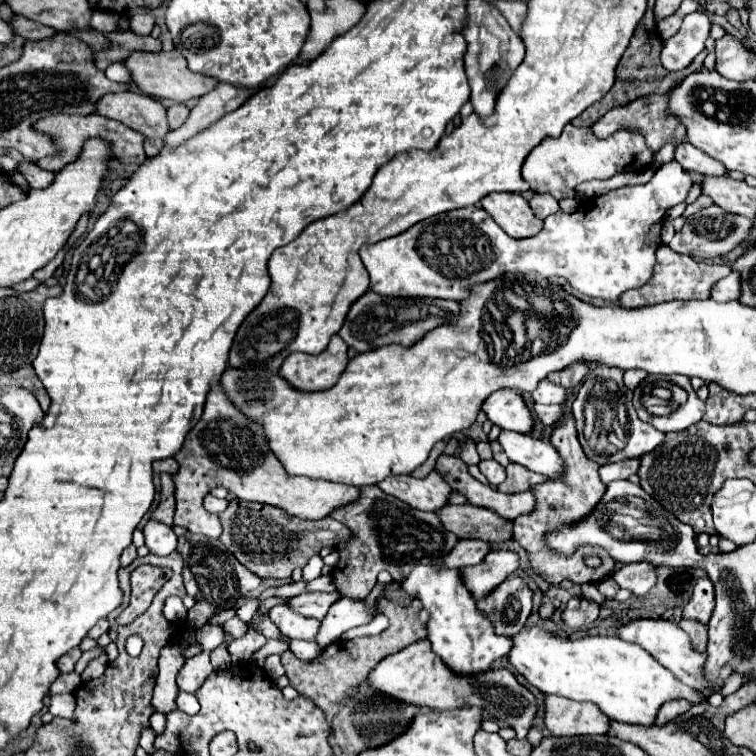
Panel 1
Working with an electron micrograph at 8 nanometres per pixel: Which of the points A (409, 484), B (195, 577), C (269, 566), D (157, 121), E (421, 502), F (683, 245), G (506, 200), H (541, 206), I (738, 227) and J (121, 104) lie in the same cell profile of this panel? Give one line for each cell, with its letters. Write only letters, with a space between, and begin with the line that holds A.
A E
B
C
D J
F I
G
H

